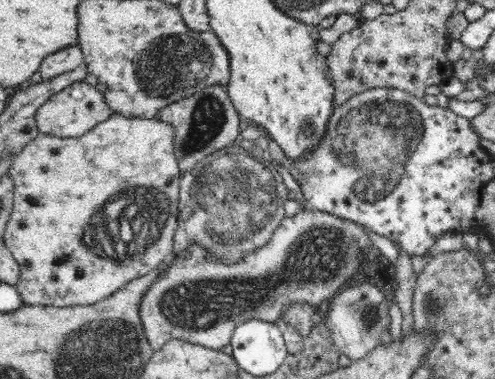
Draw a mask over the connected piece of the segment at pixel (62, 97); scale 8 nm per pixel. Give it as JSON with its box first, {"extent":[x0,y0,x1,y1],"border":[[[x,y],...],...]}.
{"extent":[35,81,114,137],"border":[[[75,81],[69,87],[52,95],[35,114],[38,130],[41,133],[50,133],[55,137],[81,137],[91,131],[97,123],[105,121],[114,111],[107,106],[103,93],[95,86],[81,81]]]}

